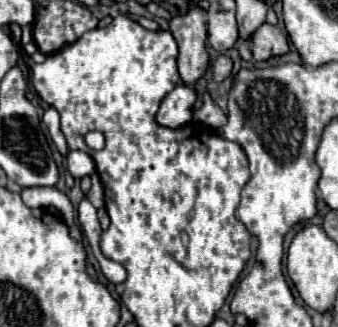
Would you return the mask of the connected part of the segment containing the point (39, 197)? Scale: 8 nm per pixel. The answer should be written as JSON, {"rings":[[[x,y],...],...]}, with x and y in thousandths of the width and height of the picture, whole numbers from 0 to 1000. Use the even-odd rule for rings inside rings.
{"rings":[[[71,575],[65,581],[65,612],[71,612],[71,624],[83,636],[142,636],[142,630],[172,636],[178,654],[189,654],[189,673],[195,673],[195,685],[207,697],[207,722],[219,734],[243,740],[243,709],[225,691],[213,618],[189,587],[178,587],[166,575]]]}

